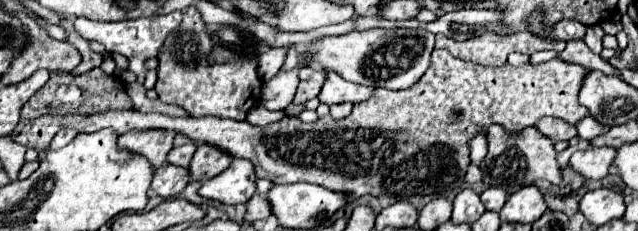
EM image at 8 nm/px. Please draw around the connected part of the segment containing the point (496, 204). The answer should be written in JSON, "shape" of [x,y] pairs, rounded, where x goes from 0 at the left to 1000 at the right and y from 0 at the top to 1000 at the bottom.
{"shape":[[[768,805],[755,831],[755,874],[762,892],[762,909],[784,909],[790,892],[790,874],[796,866],[796,840],[784,814],[784,805]]]}

